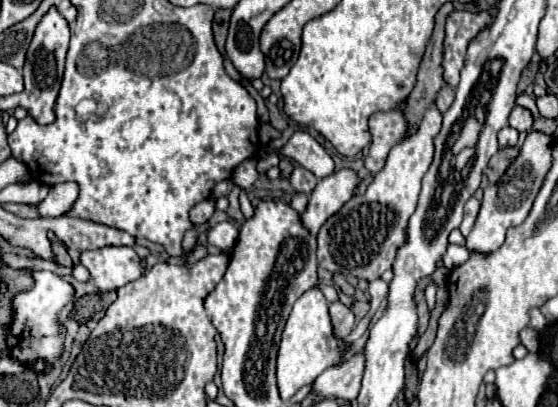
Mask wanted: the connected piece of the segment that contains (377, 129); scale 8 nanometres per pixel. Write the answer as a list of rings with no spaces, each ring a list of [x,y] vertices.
[[[401,110],[377,112],[369,118],[369,130],[371,130],[373,140],[371,140],[369,154],[365,158],[365,168],[371,174],[377,174],[385,166],[389,150],[403,140],[407,122],[405,122]]]

